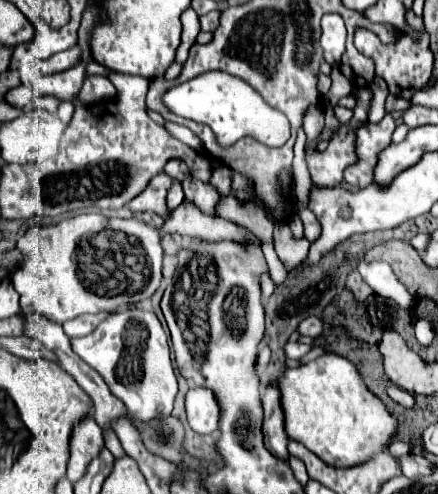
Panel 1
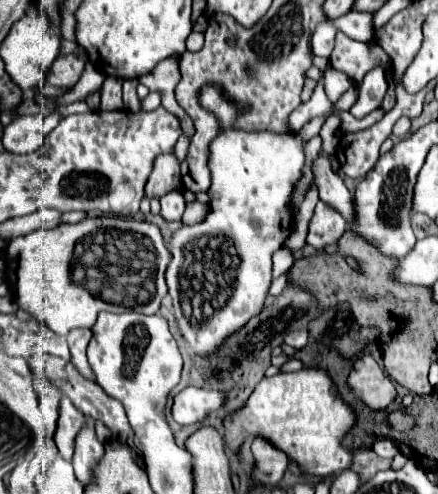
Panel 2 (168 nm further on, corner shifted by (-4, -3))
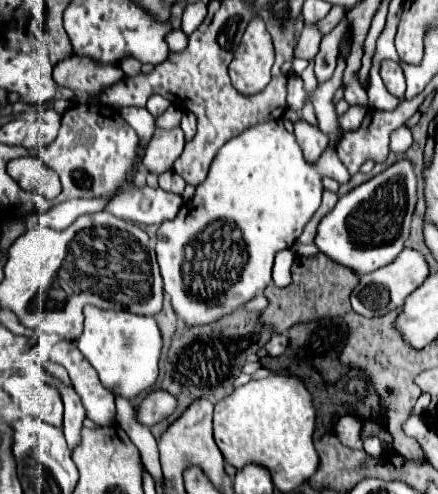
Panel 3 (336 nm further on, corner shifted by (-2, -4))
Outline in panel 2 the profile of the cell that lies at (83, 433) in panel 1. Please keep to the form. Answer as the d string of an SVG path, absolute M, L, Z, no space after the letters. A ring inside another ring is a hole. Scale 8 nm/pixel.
M62 397L62 403L60 403L60 417L58 417L58 429L56 429L56 435L54 435L54 441L60 449L60 455L66 459L66 461L72 461L74 457L74 441L78 437L78 433L82 431L86 423L86 415L82 411L78 411L70 399Z

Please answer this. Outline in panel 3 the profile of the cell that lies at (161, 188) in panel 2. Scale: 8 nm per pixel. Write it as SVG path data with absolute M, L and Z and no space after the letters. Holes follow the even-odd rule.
M176 126L172 130L156 128L156 132L146 148L144 160L142 160L144 168L154 174L172 170L172 164L182 154L184 144L186 144L186 140L184 140L184 132L180 126Z

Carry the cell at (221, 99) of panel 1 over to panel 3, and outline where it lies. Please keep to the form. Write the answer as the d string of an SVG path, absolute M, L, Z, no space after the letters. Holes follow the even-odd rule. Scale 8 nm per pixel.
M282 120L256 124L218 150L206 180L196 186L194 196L182 204L174 220L166 220L158 228L156 258L164 280L164 292L170 294L176 314L180 314L188 326L210 324L264 292L272 282L276 252L290 248L298 240L296 230L300 236L306 222L318 210L324 192L324 176L341 178L340 184L352 178L332 146L324 150L318 162L306 162L294 134L282 126Z

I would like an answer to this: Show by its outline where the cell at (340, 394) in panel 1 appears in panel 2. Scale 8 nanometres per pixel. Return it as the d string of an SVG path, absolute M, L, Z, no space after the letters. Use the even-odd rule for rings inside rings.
M304 367L296 373L278 373L262 379L246 407L234 413L234 419L226 419L224 427L226 443L232 451L236 451L248 435L262 435L300 463L306 473L326 477L352 467L354 455L344 445L344 437L356 423L356 411L340 397L330 373L318 367Z

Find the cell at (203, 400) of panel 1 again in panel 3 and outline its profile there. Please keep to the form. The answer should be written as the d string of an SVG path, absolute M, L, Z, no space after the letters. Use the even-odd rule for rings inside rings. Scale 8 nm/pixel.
M152 390L148 392L140 404L134 408L136 410L136 420L144 426L154 426L160 422L166 414L170 414L176 408L174 396L170 396L164 390Z

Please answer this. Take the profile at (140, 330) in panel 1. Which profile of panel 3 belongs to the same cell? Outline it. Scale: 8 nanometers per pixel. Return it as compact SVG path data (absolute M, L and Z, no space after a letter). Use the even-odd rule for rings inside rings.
M86 306L84 316L86 322L78 338L78 348L96 368L102 384L124 398L134 398L150 388L158 378L158 358L162 350L162 336L156 320L126 310L100 310L96 306Z

